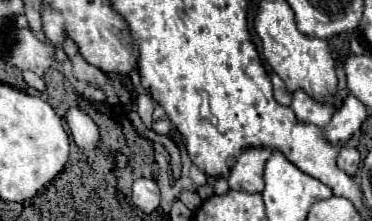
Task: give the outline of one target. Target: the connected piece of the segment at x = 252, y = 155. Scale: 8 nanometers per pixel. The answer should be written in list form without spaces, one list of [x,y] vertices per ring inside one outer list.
[[[249,146],[243,148],[237,156],[237,162],[233,164],[231,172],[227,174],[227,182],[233,190],[245,190],[245,192],[261,192],[261,166],[265,164],[265,158],[269,158],[273,150],[263,146]]]

